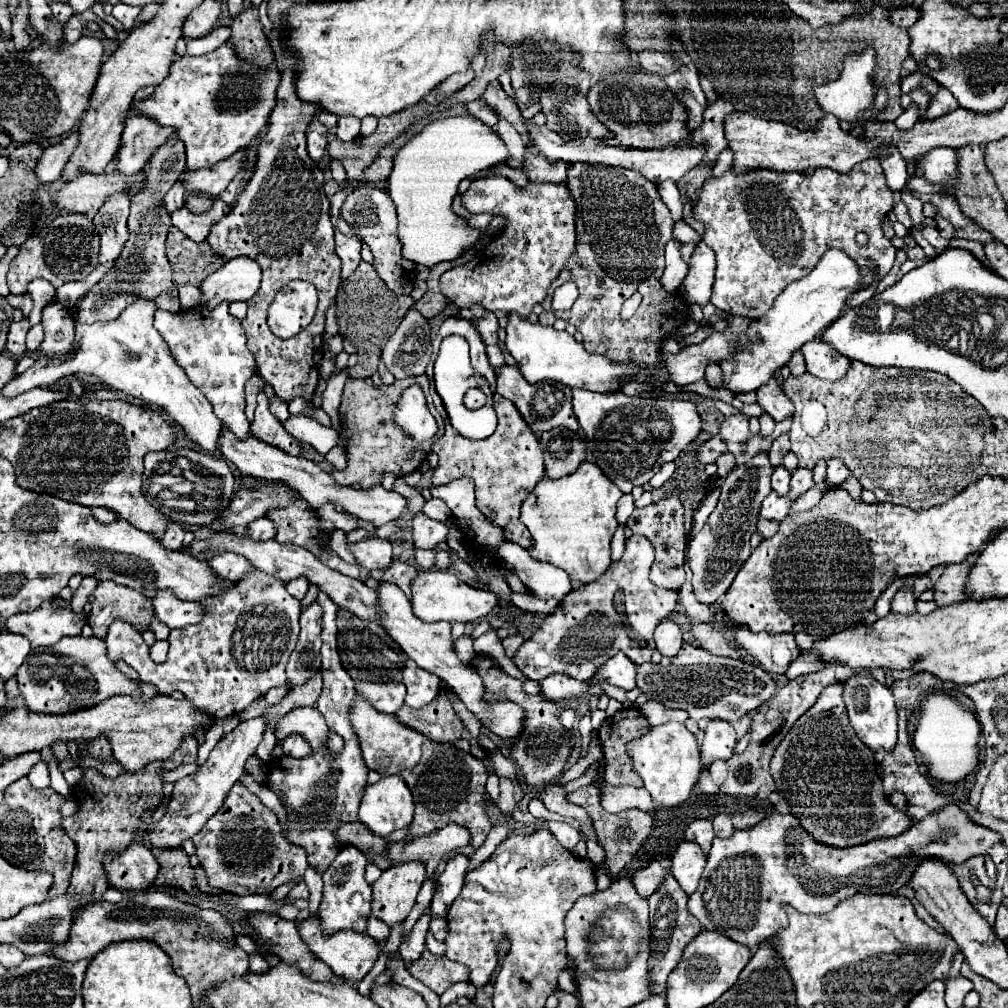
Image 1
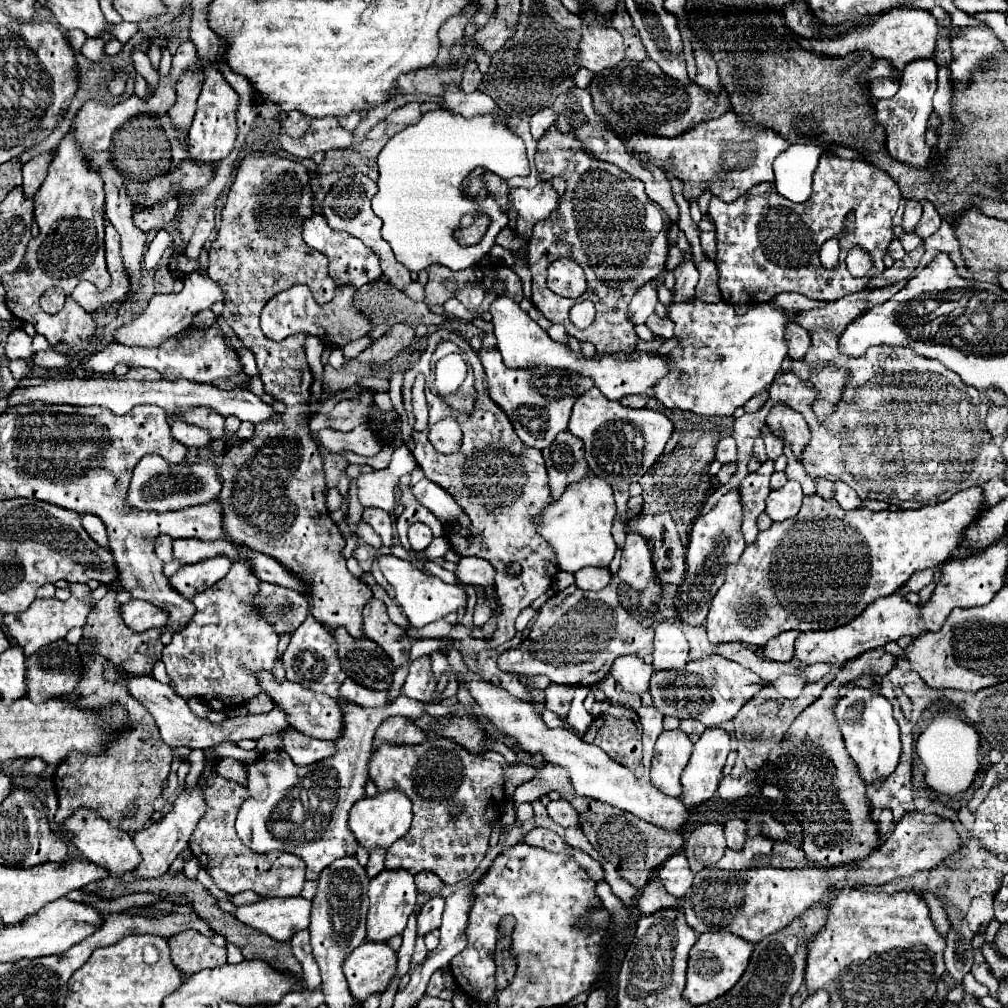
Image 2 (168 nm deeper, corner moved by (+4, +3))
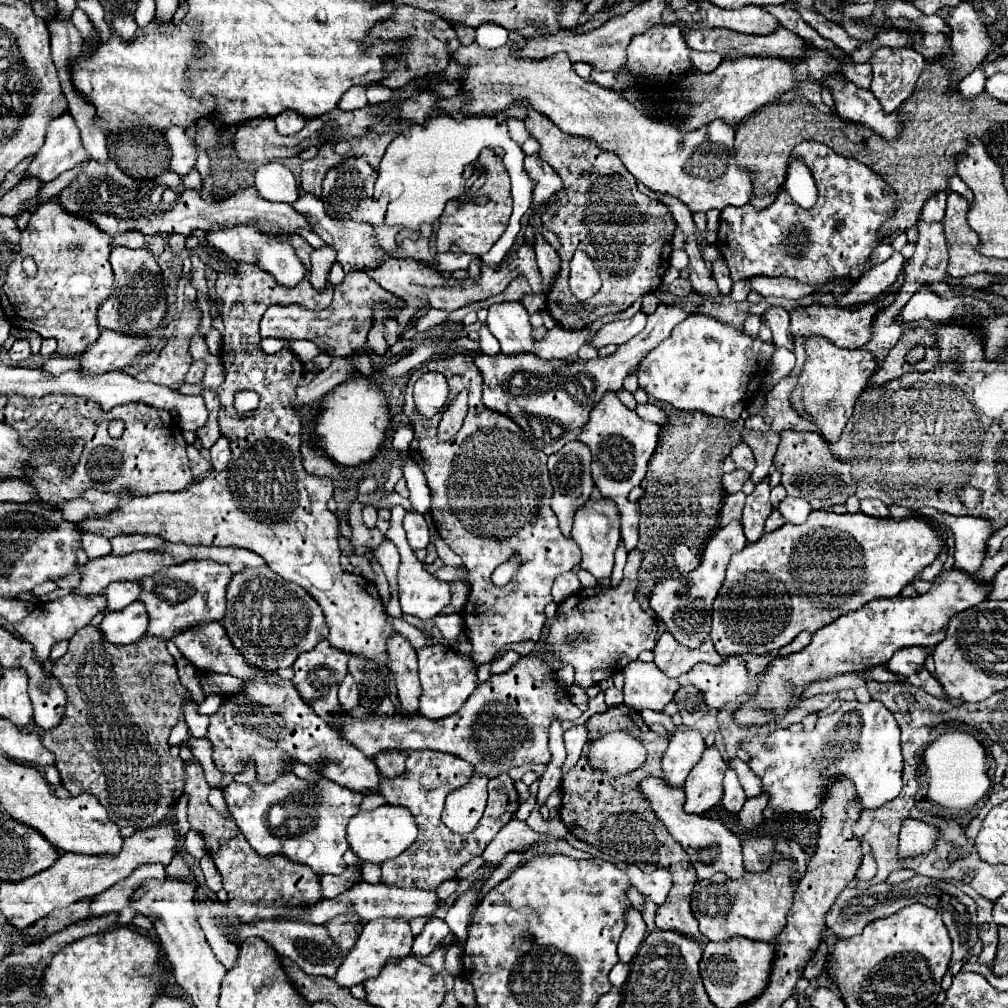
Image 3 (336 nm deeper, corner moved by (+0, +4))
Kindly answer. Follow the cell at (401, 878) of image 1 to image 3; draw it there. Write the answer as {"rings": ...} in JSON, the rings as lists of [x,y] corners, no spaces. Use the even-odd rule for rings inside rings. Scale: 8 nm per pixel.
{"rings":[[[379,918],[375,922],[367,922],[367,926],[363,928],[359,940],[355,942],[355,948],[351,948],[351,952],[345,958],[345,962],[337,970],[335,982],[345,986],[345,988],[351,988],[351,986],[361,984],[361,982],[365,982],[369,978],[375,978],[375,976],[379,976],[379,972],[389,962],[407,958],[411,954],[411,944],[413,944],[413,934],[411,934],[411,926],[405,920]]]}

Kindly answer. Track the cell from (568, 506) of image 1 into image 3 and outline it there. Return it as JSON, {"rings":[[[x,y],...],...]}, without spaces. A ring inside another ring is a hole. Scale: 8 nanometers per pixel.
{"rings":[[[601,498],[597,502],[589,500],[577,514],[573,520],[573,530],[571,530],[571,538],[579,544],[583,560],[581,560],[581,568],[591,572],[597,580],[601,578],[609,578],[611,570],[613,570],[613,562],[615,562],[615,550],[619,546],[619,514],[617,508],[611,500]]]}

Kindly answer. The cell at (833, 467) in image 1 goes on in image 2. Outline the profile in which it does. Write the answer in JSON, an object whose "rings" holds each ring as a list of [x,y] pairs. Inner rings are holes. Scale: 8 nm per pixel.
{"rings":[[[835,481],[835,501],[843,509],[859,509],[861,507],[861,499],[857,497],[857,493],[843,481]]]}

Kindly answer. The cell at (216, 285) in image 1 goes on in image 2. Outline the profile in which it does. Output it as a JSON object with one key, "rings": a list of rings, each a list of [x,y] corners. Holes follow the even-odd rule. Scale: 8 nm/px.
{"rings":[[[193,271],[187,279],[185,279],[185,287],[181,293],[169,293],[169,295],[153,295],[153,299],[149,301],[147,309],[141,313],[141,317],[137,317],[135,321],[123,325],[121,329],[117,329],[115,333],[115,341],[125,343],[125,345],[161,345],[167,337],[177,335],[179,331],[183,331],[187,325],[191,325],[193,317],[199,311],[211,309],[213,303],[223,301],[223,289],[217,281],[211,281],[211,277],[205,273],[197,273]]]}

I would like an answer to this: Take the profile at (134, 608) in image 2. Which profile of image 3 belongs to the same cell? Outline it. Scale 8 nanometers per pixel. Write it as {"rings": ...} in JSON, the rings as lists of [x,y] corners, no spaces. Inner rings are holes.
{"rings":[[[133,602],[133,604],[129,604],[121,612],[107,614],[101,620],[99,630],[103,632],[103,638],[107,642],[111,642],[111,644],[117,644],[117,646],[133,644],[147,630],[147,612],[145,612],[145,606],[139,604],[139,602]]]}

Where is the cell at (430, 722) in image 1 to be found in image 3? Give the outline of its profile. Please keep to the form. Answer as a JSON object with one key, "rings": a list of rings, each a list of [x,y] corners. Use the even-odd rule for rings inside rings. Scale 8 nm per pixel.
{"rings":[[[381,752],[375,756],[375,764],[383,778],[395,778],[405,772],[405,752]]]}

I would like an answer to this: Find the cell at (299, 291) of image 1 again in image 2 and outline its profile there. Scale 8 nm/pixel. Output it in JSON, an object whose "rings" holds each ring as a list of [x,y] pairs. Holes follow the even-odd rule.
{"rings":[[[293,285],[293,289],[285,289],[283,293],[277,293],[271,301],[267,301],[261,311],[261,329],[273,341],[283,341],[289,335],[303,331],[321,337],[327,347],[341,347],[347,341],[359,339],[371,331],[367,319],[353,307],[353,293],[355,289],[341,287],[335,291],[333,301],[319,305],[311,297],[311,289],[307,289],[307,285]]]}

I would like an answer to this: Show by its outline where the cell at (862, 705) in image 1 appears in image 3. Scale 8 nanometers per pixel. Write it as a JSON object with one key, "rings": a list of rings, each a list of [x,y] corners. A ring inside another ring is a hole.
{"rings":[[[843,702],[837,712],[831,716],[821,716],[817,726],[811,732],[793,732],[793,730],[775,730],[771,734],[747,734],[741,740],[741,748],[749,754],[749,768],[761,778],[761,792],[769,796],[769,802],[763,810],[765,818],[789,816],[789,814],[809,814],[821,808],[825,800],[827,788],[839,778],[845,776],[855,786],[855,798],[865,808],[879,808],[901,792],[901,770],[903,770],[903,756],[901,756],[901,742],[899,742],[899,726],[891,712],[881,702]]]}

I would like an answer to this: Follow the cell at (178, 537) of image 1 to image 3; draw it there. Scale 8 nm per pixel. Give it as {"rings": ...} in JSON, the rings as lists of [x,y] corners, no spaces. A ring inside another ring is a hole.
{"rings":[[[129,534],[129,536],[115,536],[115,538],[111,538],[111,546],[113,546],[113,554],[115,556],[141,552],[141,550],[153,550],[153,548],[157,548],[161,544],[165,544],[165,540],[161,540],[159,536]]]}

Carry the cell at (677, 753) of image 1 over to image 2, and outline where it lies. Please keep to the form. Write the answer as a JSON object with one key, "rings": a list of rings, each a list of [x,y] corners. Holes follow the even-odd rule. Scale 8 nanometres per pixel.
{"rings":[[[681,729],[663,731],[655,743],[655,755],[649,767],[651,783],[671,797],[681,797],[681,773],[691,757],[693,743]]]}

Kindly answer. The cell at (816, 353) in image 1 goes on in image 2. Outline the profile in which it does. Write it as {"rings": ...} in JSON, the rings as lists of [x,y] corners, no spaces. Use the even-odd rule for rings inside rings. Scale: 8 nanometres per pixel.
{"rings":[[[789,325],[787,327],[787,339],[789,339],[789,357],[791,359],[803,359],[807,355],[807,351],[811,349],[813,341],[811,341],[811,333],[807,329],[803,329],[801,325]]]}

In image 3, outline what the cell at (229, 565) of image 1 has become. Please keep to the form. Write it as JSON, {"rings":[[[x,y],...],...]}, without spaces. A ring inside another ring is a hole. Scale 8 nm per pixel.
{"rings":[[[195,560],[139,578],[143,592],[137,600],[145,604],[149,614],[149,626],[145,636],[163,638],[167,642],[175,636],[175,632],[183,628],[221,620],[225,616],[225,588],[231,576],[233,572],[227,568],[227,564],[219,564],[213,560]]]}

